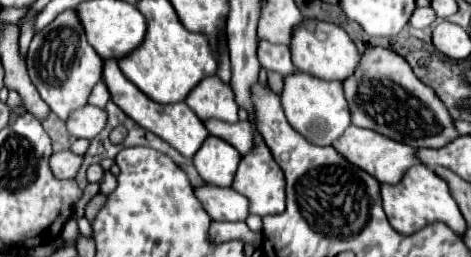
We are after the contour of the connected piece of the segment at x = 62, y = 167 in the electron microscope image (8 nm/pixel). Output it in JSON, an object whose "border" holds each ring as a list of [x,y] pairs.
{"border":[[[57,152],[51,156],[49,164],[51,164],[51,172],[55,178],[59,180],[67,180],[67,178],[75,178],[79,166],[81,166],[83,156],[77,156],[73,152]]]}

